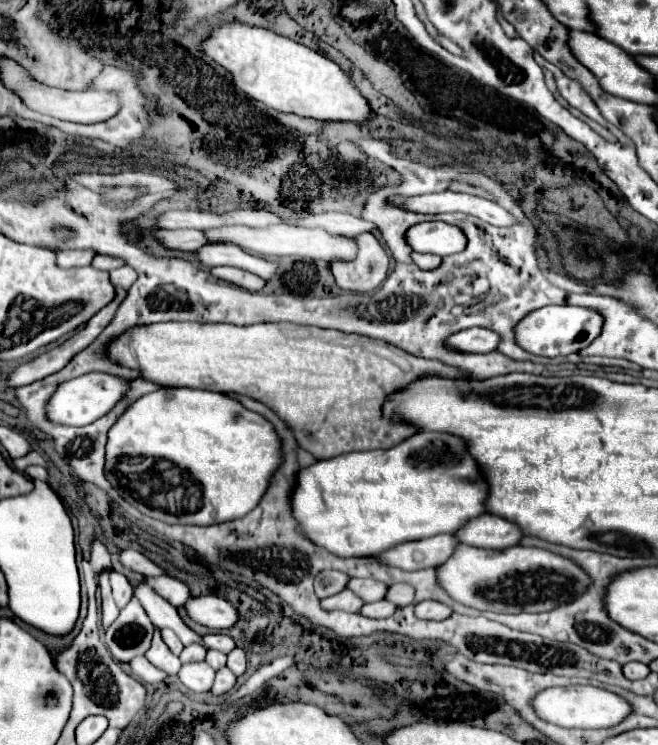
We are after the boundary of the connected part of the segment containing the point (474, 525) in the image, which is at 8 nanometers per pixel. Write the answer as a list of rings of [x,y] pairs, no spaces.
[[[483,514],[475,520],[471,520],[463,530],[455,532],[459,536],[459,542],[471,544],[477,548],[493,548],[493,550],[505,550],[509,546],[517,546],[523,538],[523,532],[517,524],[495,516],[495,514]]]

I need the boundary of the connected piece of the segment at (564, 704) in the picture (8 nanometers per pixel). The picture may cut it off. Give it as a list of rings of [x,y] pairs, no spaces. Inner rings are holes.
[[[595,686],[547,688],[535,696],[533,704],[543,720],[563,728],[613,728],[633,714],[633,706],[625,698]]]

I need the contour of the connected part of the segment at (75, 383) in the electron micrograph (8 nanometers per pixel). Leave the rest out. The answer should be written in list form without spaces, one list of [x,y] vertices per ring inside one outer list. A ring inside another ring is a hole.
[[[89,372],[79,378],[67,380],[57,388],[53,398],[49,400],[47,416],[49,416],[49,420],[53,420],[57,424],[85,426],[85,424],[91,424],[93,420],[101,418],[103,414],[107,414],[125,396],[127,390],[129,390],[129,380],[123,380],[123,378],[107,374],[107,372]]]

